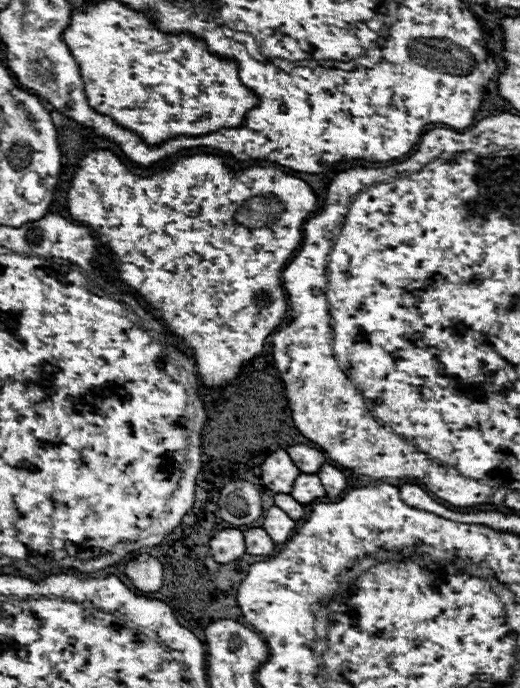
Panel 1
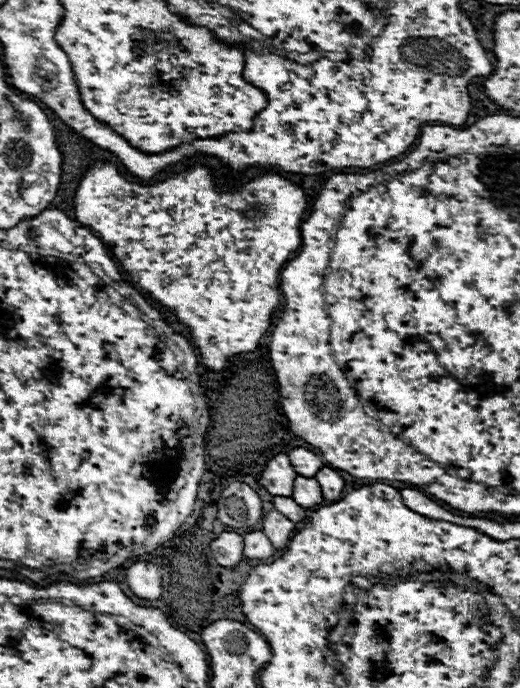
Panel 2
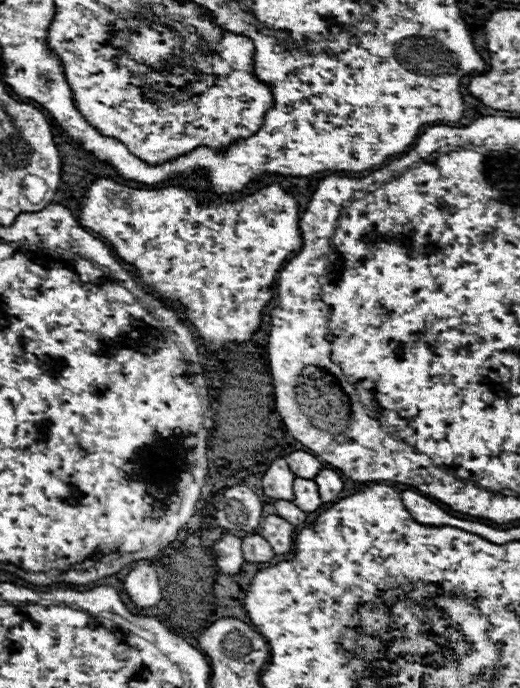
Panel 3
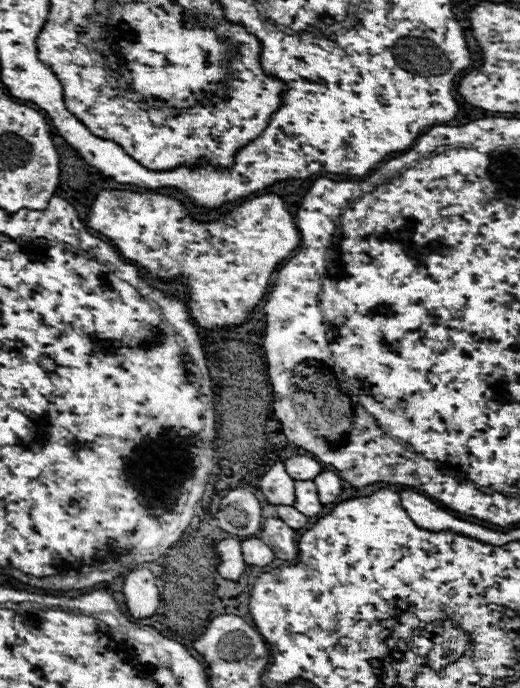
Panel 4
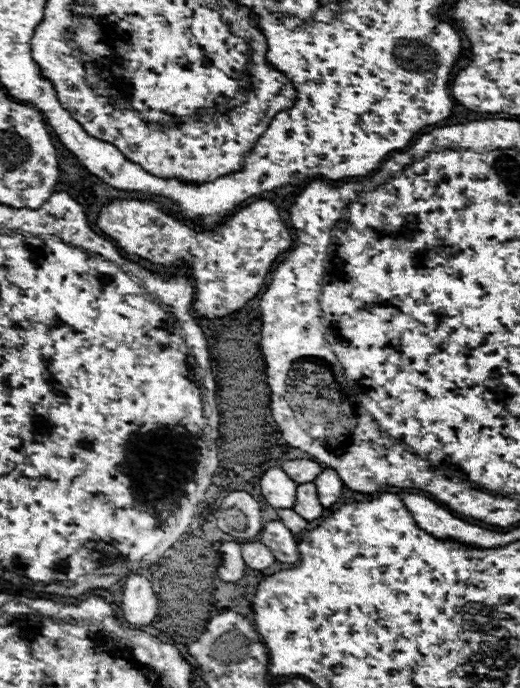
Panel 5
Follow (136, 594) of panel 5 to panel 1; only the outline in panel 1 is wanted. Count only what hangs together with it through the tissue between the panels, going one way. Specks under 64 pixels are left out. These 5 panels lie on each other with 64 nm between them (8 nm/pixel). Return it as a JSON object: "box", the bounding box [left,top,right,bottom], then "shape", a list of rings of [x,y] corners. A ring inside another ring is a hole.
{"box":[126,554,164,594],"shape":[[[140,554],[126,564],[126,576],[132,580],[132,584],[138,590],[146,594],[154,594],[164,582],[164,568],[162,562],[156,560],[154,556]]]}

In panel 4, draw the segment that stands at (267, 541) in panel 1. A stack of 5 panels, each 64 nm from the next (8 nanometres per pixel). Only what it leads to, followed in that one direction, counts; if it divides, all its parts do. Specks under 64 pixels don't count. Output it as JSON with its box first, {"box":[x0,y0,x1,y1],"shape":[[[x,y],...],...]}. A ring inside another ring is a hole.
{"box":[242,538,276,566],"shape":[[[260,538],[242,540],[242,554],[250,566],[268,566],[276,556]]]}

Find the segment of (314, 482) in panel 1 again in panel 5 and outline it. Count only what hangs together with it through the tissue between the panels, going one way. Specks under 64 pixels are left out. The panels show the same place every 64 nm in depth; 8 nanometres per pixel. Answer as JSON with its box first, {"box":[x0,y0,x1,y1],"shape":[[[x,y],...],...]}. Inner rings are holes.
{"box":[294,482,324,522],"shape":[[[306,482],[306,484],[298,484],[296,486],[294,510],[298,514],[302,514],[302,518],[306,518],[308,522],[312,522],[312,520],[322,516],[324,508],[322,508],[322,504],[318,500],[318,492],[316,492],[314,482]]]}

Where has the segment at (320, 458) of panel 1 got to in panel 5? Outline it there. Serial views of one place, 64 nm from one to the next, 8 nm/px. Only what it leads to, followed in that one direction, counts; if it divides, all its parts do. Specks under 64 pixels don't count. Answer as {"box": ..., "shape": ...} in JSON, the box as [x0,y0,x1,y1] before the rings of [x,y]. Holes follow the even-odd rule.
{"box":[280,458,322,484],"shape":[[[300,458],[300,460],[286,460],[280,464],[282,470],[286,470],[286,474],[290,474],[290,478],[294,478],[294,482],[302,484],[302,482],[314,482],[314,478],[322,472],[322,466],[310,458]]]}

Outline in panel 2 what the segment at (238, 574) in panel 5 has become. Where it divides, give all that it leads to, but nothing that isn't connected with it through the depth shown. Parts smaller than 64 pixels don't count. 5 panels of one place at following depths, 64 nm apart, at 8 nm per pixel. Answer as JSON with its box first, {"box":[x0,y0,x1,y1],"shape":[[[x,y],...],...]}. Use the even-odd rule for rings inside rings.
{"box":[210,532,244,568],"shape":[[[222,532],[216,540],[210,542],[212,554],[216,562],[224,568],[232,568],[242,560],[242,550],[244,550],[244,538],[242,534],[236,532]]]}

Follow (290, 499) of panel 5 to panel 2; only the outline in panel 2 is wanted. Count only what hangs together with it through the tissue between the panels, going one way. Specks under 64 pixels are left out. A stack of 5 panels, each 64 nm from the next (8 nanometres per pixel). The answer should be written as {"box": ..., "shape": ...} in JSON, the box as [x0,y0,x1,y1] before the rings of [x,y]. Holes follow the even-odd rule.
{"box":[260,452,298,496],"shape":[[[280,452],[266,462],[264,472],[260,476],[260,484],[272,496],[292,496],[292,484],[294,484],[296,476],[298,474],[290,464],[288,454]]]}

